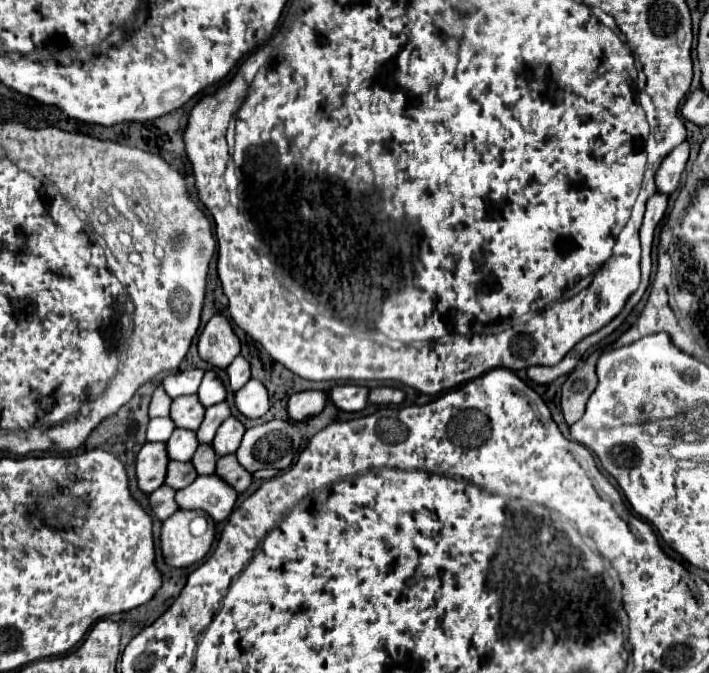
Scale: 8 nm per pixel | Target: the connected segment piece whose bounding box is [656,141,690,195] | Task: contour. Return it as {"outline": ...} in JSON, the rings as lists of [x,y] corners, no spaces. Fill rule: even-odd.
{"outline":[[[684,141],[684,143],[676,145],[664,157],[662,165],[656,171],[656,185],[658,185],[660,193],[670,195],[678,187],[680,175],[682,175],[684,167],[686,167],[686,161],[688,161],[688,151],[690,151],[690,145],[688,145],[688,141]]]}

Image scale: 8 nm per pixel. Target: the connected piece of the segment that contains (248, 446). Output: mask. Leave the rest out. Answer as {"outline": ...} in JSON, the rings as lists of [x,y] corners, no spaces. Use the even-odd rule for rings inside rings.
{"outline":[[[272,419],[262,425],[250,427],[242,439],[242,445],[236,451],[236,457],[242,467],[246,467],[250,473],[258,469],[288,469],[300,451],[302,445],[302,431],[294,421],[282,421],[282,419]]]}

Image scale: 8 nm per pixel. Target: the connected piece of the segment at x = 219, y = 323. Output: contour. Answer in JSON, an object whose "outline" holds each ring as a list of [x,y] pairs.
{"outline":[[[216,313],[198,337],[198,353],[212,367],[226,369],[240,353],[240,339],[234,335],[230,321]]]}

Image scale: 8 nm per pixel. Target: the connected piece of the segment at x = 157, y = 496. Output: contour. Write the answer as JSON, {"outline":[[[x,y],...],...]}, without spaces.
{"outline":[[[162,485],[158,487],[152,495],[150,495],[150,503],[152,503],[152,509],[154,513],[164,521],[168,519],[172,513],[178,511],[178,503],[176,503],[176,489],[168,487],[168,485]]]}

